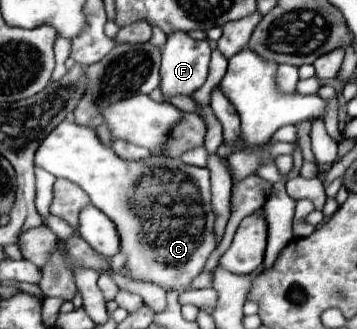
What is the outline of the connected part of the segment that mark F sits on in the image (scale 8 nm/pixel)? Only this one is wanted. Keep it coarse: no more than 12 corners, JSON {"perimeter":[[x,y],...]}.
{"perimeter":[[187,32],[163,46],[161,92],[191,96],[205,84],[211,46]]}

